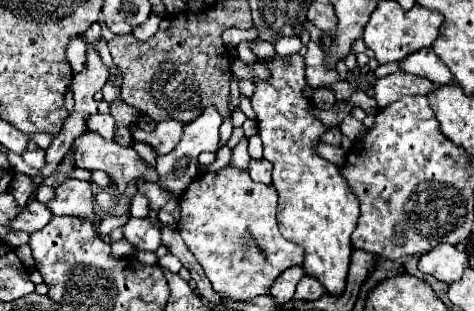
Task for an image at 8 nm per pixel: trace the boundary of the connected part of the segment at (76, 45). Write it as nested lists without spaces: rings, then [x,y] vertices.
[[[71,37],[65,49],[65,55],[73,67],[73,73],[81,71],[81,65],[85,61],[85,43],[81,41],[81,37]]]

